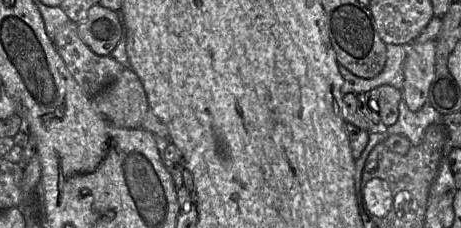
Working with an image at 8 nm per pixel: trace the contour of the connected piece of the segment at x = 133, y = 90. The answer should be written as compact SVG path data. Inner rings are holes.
M129 67L101 92L92 97L97 111L117 127L136 129L149 110L148 99L139 77Z

